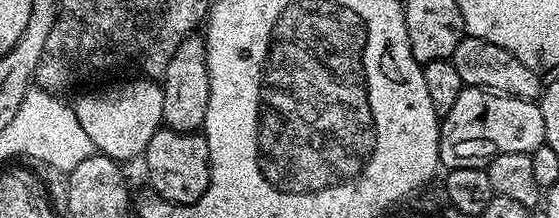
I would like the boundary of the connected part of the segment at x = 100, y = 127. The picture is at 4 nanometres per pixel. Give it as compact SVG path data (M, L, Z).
M153 78L129 80L118 86L114 92L101 92L98 96L81 96L77 104L72 105L74 115L79 120L79 126L87 138L91 138L94 149L100 155L109 156L112 160L126 162L132 156L140 157L144 153L147 142L163 121L163 90L160 83Z

